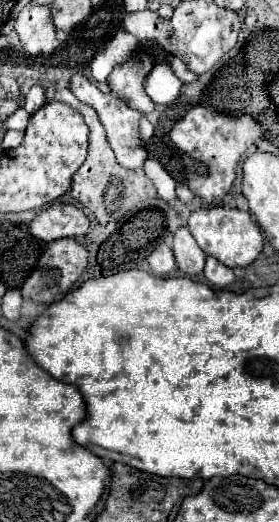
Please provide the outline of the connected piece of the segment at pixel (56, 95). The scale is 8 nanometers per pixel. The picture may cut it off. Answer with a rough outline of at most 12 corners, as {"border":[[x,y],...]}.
{"border":[[69,89],[47,101],[75,107],[89,127],[89,153],[71,197],[101,225],[157,195],[141,167],[115,161],[93,107]]}

